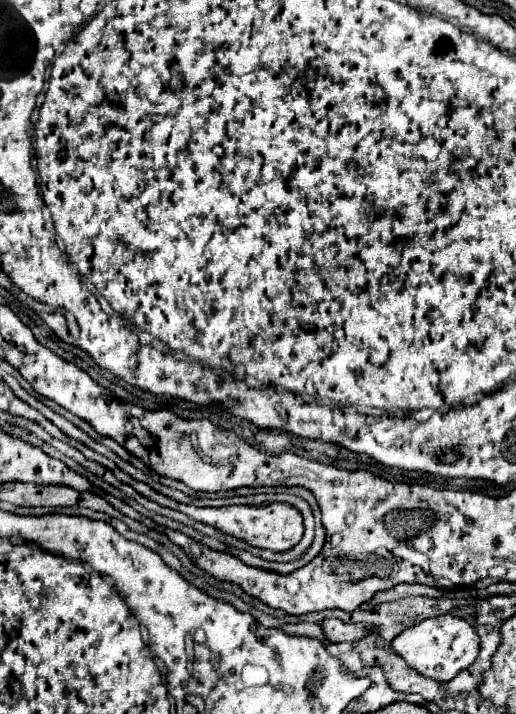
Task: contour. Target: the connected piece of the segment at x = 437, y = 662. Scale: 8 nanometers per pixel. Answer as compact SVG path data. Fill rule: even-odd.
M438 616L428 618L416 626L410 626L400 636L394 638L392 648L400 654L412 668L416 668L422 676L434 678L438 682L450 682L462 670L470 668L480 652L480 636L472 624L458 616Z

